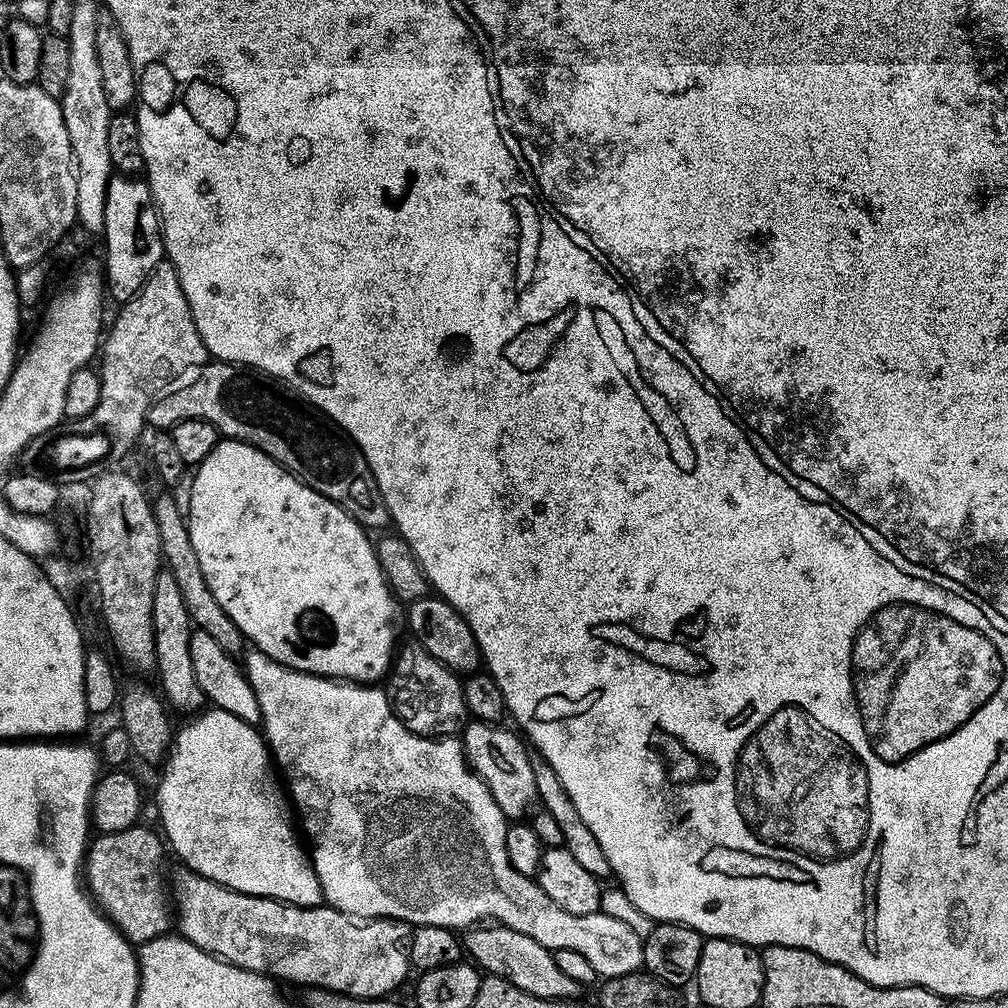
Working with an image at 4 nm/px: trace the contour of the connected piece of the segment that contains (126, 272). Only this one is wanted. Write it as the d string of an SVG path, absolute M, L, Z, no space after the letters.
M113 175L106 186L104 211L104 260L102 271L106 292L119 302L134 299L142 290L148 275L165 259L164 233L160 226L160 213L152 200L148 181L135 176Z

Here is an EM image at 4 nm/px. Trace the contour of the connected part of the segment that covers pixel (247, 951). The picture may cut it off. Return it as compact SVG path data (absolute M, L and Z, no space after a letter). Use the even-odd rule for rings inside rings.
M183 866L177 867L176 873L170 876L170 895L174 905L174 924L178 929L179 935L185 940L189 940L194 946L198 946L203 952L209 952L211 956L215 956L224 960L228 964L233 964L239 968L245 968L247 972L259 972L260 975L269 978L275 978L277 981L293 980L296 984L308 984L312 988L324 988L328 992L341 992L347 996L361 996L367 1000L387 997L410 973L410 961L408 958L408 949L406 941L410 936L409 925L399 920L369 920L367 922L357 922L351 916L343 916L336 908L327 906L317 906L315 908L303 908L297 904L286 904L282 900L271 900L269 896L251 896L245 892L239 892L233 888L228 888L224 884L214 882L205 876L199 876L198 873L190 868Z

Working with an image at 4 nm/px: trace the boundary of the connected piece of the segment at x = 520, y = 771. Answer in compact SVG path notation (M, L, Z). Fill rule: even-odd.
M477 719L465 723L462 728L462 751L468 767L480 777L486 790L490 790L494 802L498 802L498 810L502 810L509 821L516 822L527 817L528 807L537 803L534 770L525 741L511 727L502 727Z

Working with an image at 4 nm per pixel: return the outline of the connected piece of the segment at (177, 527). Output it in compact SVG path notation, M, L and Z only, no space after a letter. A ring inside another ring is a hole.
M171 495L155 497L152 509L154 518L158 522L158 538L160 539L160 555L163 563L174 574L174 582L178 582L178 590L182 593L182 602L186 602L186 610L190 614L193 625L199 631L210 634L222 650L236 654L245 647L245 637L241 636L238 626L234 626L232 619L218 606L218 598L210 594L210 586L206 586L206 578L202 574L202 566L198 566L198 558L194 554L194 546L190 542L188 522L177 513Z

